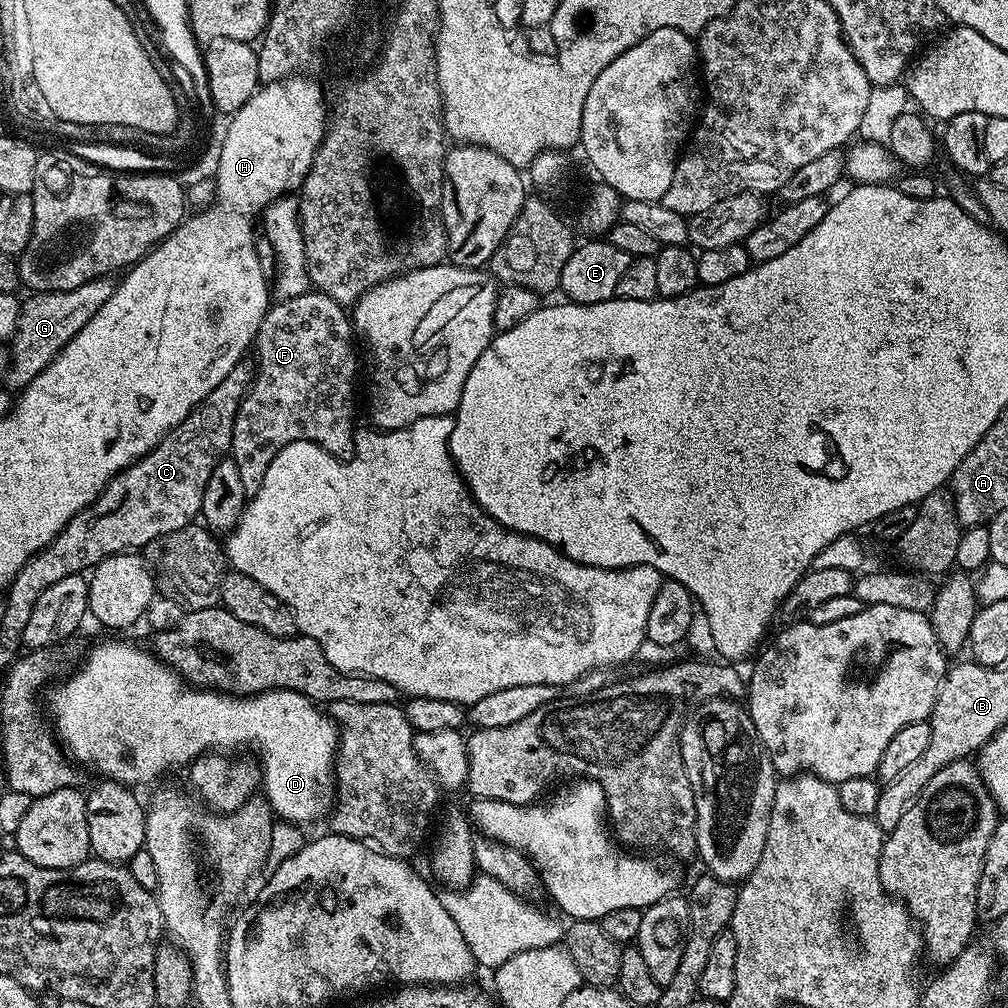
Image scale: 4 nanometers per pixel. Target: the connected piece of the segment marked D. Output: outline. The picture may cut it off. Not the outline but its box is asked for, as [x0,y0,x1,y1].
[48,640,338,826]

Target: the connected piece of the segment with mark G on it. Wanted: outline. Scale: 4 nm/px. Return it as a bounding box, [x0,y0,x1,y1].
[6,278,113,390]

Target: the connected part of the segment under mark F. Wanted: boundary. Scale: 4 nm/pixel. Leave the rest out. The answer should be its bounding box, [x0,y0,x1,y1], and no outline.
[230,290,358,493]

